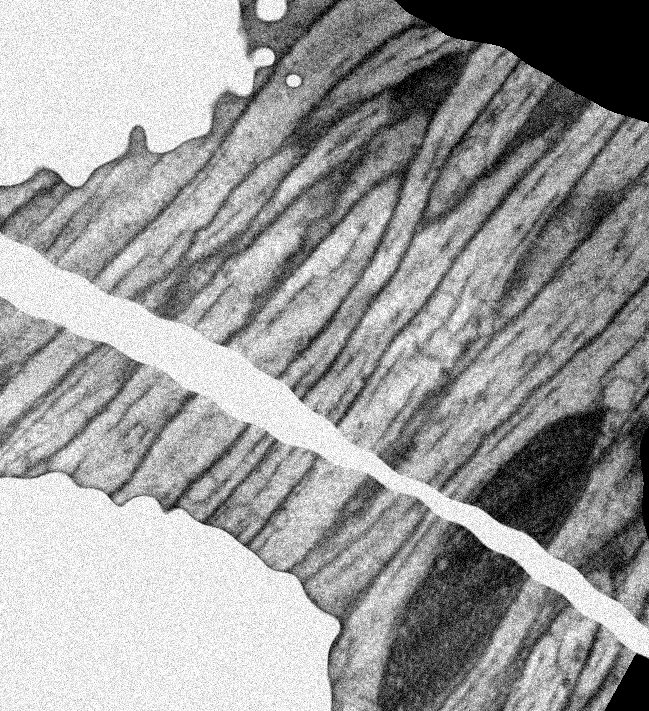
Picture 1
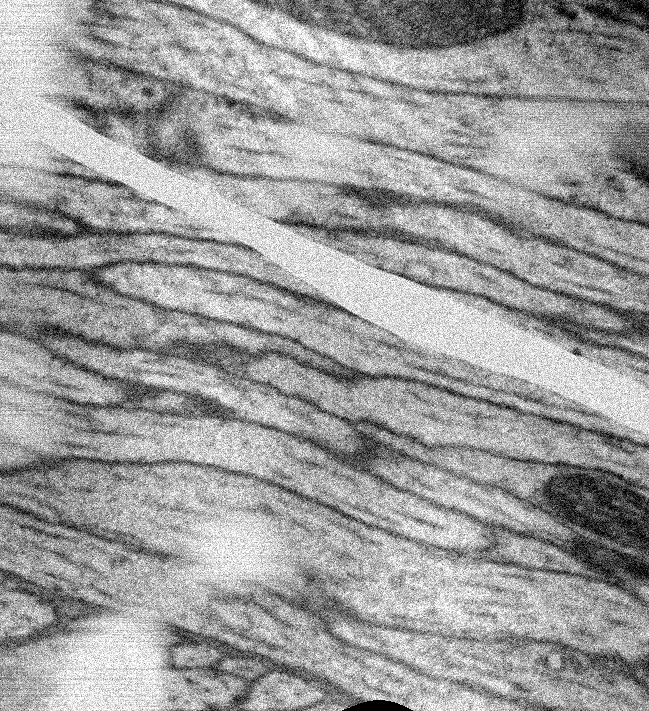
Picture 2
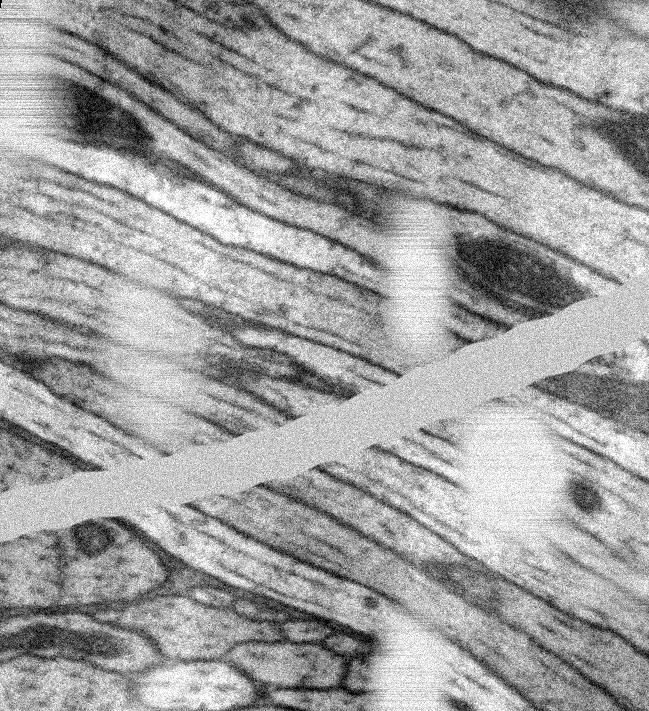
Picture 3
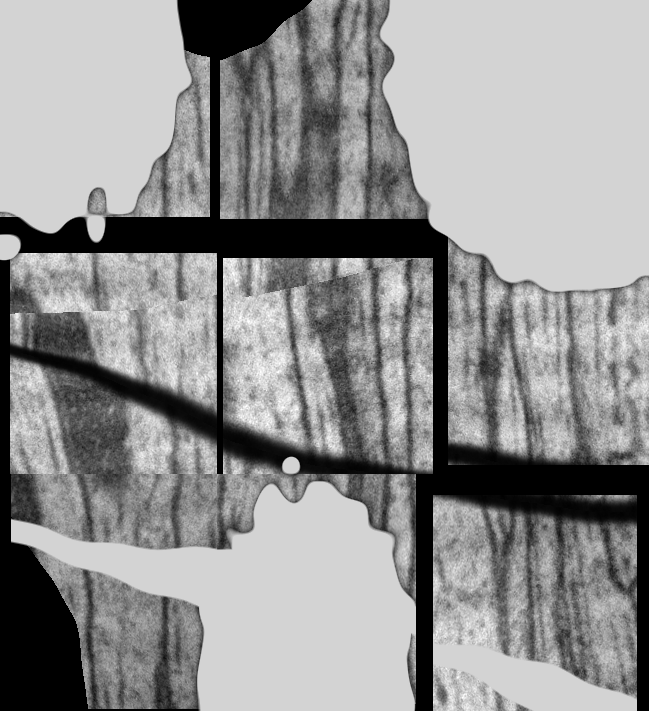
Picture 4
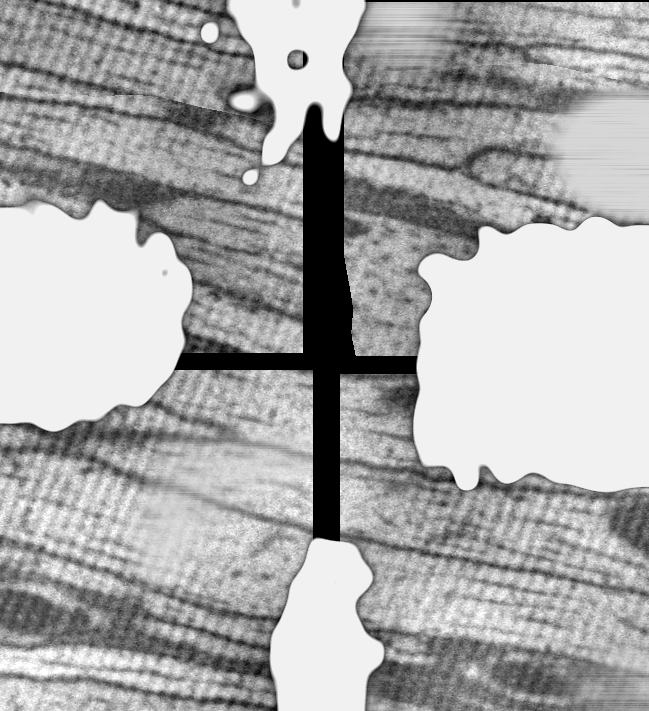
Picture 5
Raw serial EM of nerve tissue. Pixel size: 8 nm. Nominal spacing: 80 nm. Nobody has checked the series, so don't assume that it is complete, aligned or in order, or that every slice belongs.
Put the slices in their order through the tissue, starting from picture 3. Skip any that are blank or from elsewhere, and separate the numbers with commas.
3, 5, 4, 2, 1

